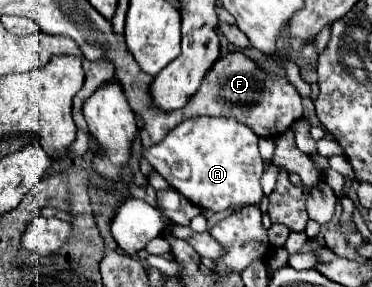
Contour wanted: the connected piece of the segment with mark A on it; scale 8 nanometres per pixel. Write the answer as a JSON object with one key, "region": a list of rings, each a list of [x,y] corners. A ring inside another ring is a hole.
{"region":[[[190,118],[178,124],[164,142],[144,150],[144,158],[164,180],[198,208],[224,212],[236,204],[260,204],[264,198],[260,174],[265,170],[258,154],[258,136],[238,120]],[[212,140],[220,140],[212,146]]]}

